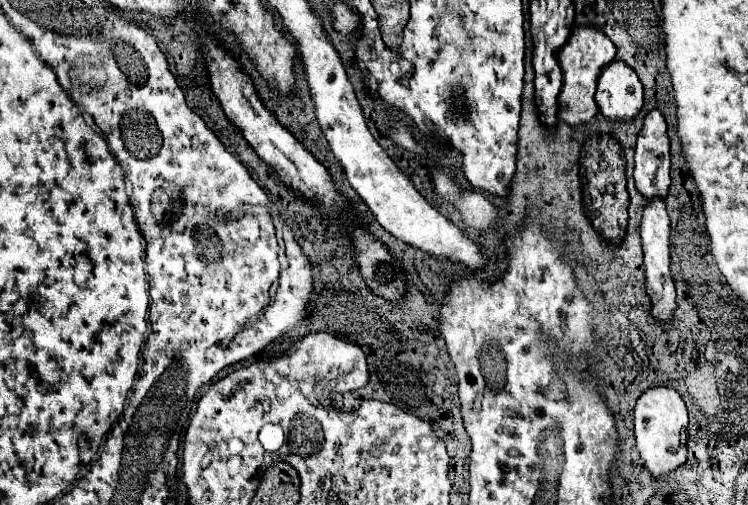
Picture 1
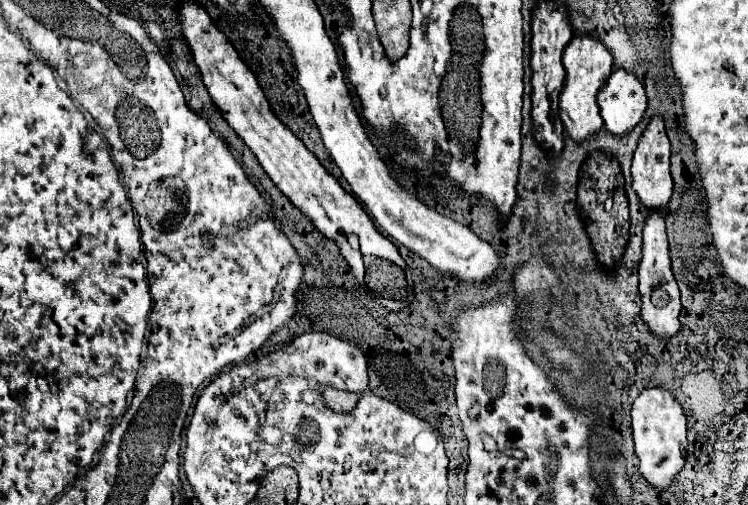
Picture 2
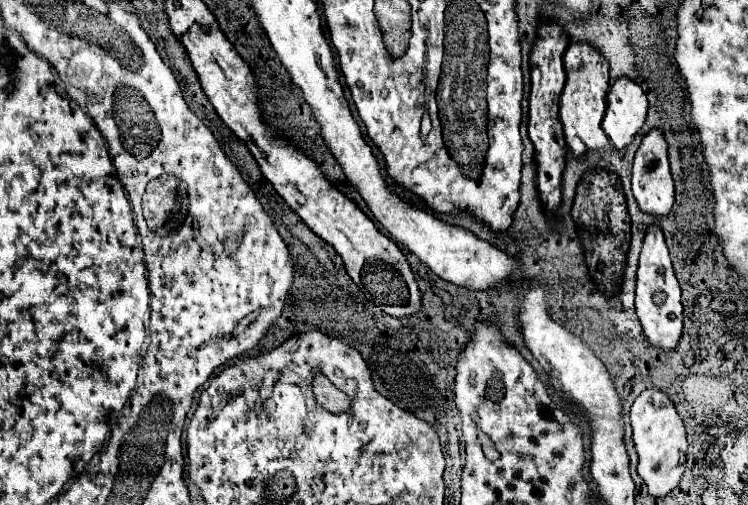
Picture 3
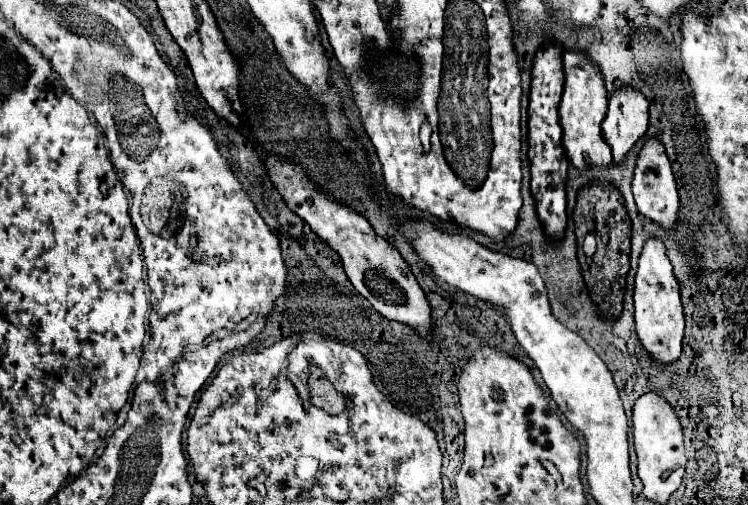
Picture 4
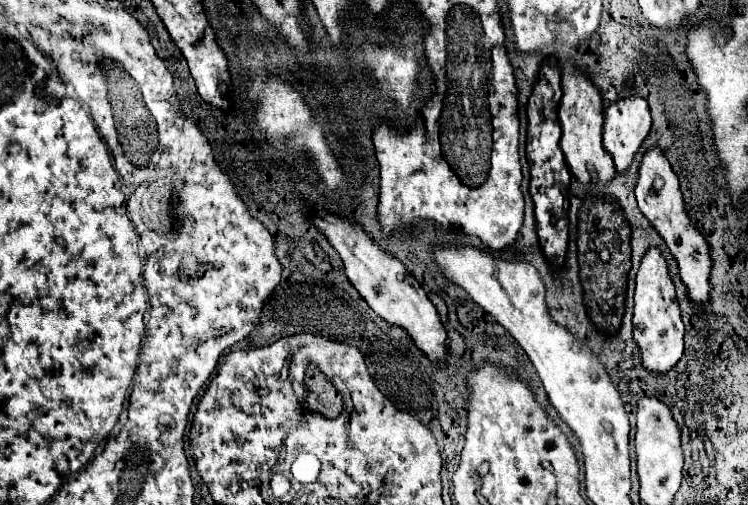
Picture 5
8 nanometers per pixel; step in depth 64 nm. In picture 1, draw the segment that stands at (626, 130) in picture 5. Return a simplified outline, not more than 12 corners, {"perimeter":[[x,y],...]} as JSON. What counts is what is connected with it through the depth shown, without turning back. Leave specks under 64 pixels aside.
{"perimeter":[[612,60],[598,76],[596,104],[612,120],[644,104],[638,74]]}

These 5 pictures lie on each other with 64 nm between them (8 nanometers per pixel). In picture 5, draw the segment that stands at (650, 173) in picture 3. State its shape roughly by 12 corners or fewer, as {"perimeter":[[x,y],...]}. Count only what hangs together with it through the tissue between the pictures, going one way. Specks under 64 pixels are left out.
{"perimeter":[[660,148],[644,152],[634,194],[666,240],[690,300],[706,304],[708,242],[686,216]]}

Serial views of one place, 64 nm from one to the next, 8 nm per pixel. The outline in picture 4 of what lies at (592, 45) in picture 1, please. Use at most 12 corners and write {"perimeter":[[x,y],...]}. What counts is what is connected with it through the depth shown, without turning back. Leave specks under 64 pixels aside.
{"perimeter":[[580,50],[564,54],[558,114],[578,170],[612,164],[600,128],[608,92]]}

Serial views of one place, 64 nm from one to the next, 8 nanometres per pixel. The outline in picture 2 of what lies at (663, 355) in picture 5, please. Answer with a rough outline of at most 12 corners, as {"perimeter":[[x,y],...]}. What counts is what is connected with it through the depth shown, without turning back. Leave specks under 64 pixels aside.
{"perimeter":[[650,210],[640,262],[642,318],[656,336],[680,330],[666,220]]}

